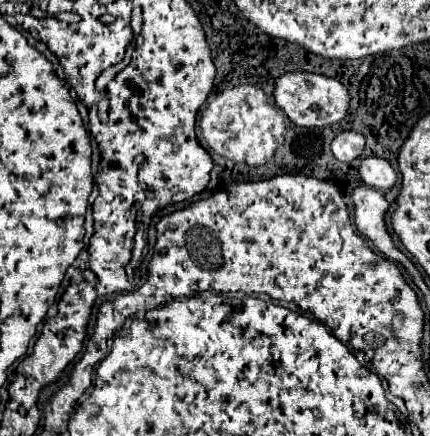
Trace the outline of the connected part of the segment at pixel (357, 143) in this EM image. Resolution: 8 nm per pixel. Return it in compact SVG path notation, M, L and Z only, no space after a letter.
M343 130L331 142L331 150L335 158L341 162L353 162L357 156L363 154L363 148L365 148L365 136L359 134L357 130Z

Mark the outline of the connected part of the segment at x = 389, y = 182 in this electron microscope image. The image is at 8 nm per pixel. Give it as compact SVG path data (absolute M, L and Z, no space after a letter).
M381 156L363 158L359 164L359 176L367 186L377 188L377 190L391 188L397 180L397 174L395 174L393 166L389 164L389 160L385 160Z

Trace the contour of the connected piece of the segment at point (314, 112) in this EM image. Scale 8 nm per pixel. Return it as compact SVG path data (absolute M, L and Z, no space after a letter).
M285 72L275 80L275 104L289 116L295 126L333 126L341 122L349 108L347 88L335 80L313 72Z

